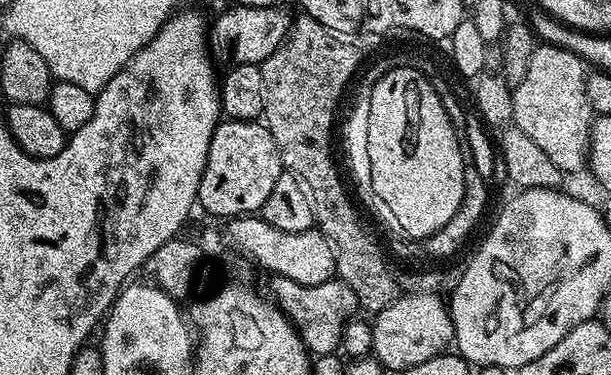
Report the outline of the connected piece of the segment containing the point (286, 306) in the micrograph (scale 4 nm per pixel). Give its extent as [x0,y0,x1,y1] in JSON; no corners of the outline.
[267,276,357,357]

